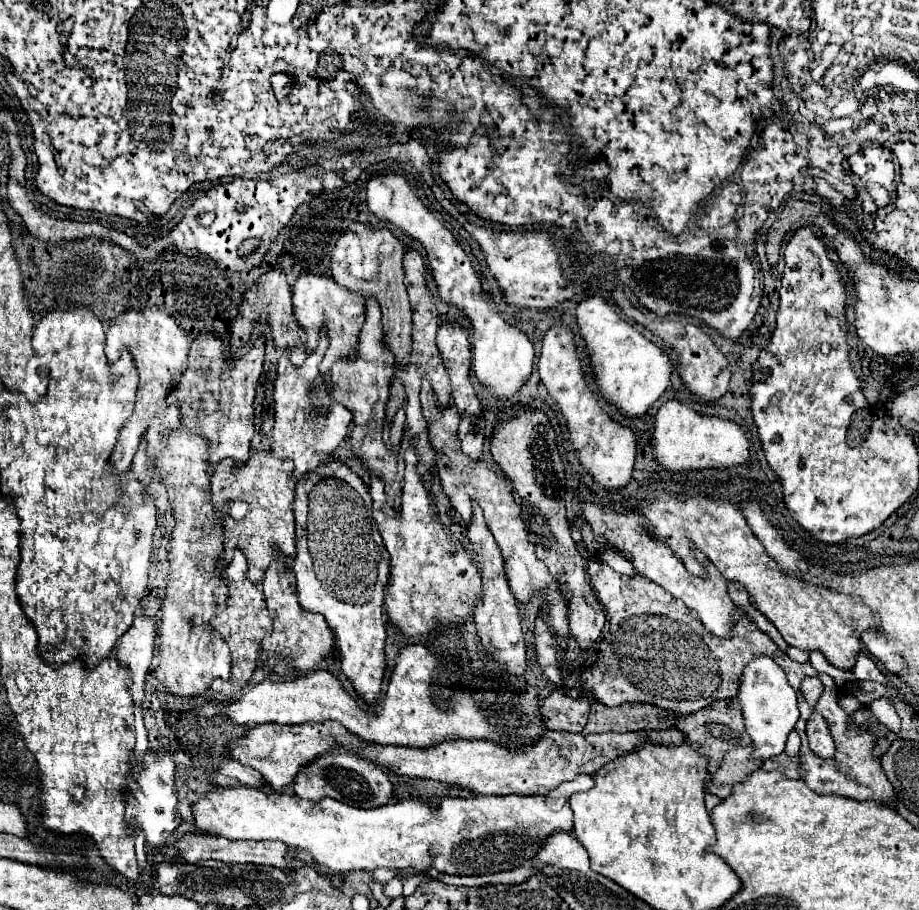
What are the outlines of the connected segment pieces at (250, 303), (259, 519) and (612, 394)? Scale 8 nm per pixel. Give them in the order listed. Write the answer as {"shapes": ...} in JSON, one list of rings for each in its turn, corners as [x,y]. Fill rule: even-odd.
{"shapes":[[[[270,265],[270,267],[260,275],[260,279],[244,293],[244,299],[242,299],[242,303],[240,303],[240,309],[238,309],[238,315],[236,315],[236,319],[234,319],[234,323],[232,323],[232,327],[230,327],[232,349],[242,347],[242,345],[250,339],[256,321],[264,321],[264,323],[270,325],[274,343],[276,343],[278,347],[284,347],[284,349],[290,349],[290,351],[292,351],[292,363],[294,363],[294,365],[300,365],[300,363],[308,357],[308,353],[304,353],[306,331],[298,325],[298,321],[296,321],[296,317],[294,317],[292,287],[288,285],[286,273],[284,273],[280,267]]],[[[252,451],[252,457],[246,463],[236,463],[234,459],[222,459],[220,465],[212,473],[212,495],[214,503],[222,505],[234,499],[242,499],[248,503],[248,511],[242,519],[234,519],[226,515],[222,527],[222,543],[224,543],[224,559],[222,567],[232,559],[234,549],[240,549],[248,559],[248,579],[258,583],[264,575],[266,567],[276,559],[284,559],[286,565],[292,565],[296,557],[294,547],[294,465],[288,459],[276,459],[270,451]],[[274,545],[280,547],[280,553],[274,551]]],[[[592,295],[578,303],[576,309],[578,335],[584,339],[586,349],[592,357],[592,369],[600,387],[600,393],[612,401],[624,415],[640,417],[650,405],[666,391],[670,385],[672,371],[676,369],[672,357],[638,333],[630,323],[626,323],[614,305],[602,295]]]]}

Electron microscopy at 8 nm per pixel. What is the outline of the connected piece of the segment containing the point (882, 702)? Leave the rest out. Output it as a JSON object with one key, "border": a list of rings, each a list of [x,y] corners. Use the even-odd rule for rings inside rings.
{"border":[[[884,697],[876,699],[876,701],[870,703],[870,709],[872,709],[874,717],[882,725],[886,725],[894,733],[900,733],[900,717],[898,717],[898,713],[896,713],[896,709],[894,709],[894,705],[892,705],[890,699],[884,699]]]}

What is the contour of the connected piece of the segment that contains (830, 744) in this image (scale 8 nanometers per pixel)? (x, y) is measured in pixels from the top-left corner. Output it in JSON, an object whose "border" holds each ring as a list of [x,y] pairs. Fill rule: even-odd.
{"border":[[[818,713],[812,715],[812,719],[806,725],[806,735],[808,735],[808,741],[810,741],[810,749],[818,757],[827,759],[834,756],[836,752],[835,743],[828,723],[824,721],[822,715],[818,715]]]}

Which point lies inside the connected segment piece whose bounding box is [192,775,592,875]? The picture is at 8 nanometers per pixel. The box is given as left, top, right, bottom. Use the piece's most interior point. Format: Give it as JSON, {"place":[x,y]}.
{"place":[506,832]}

